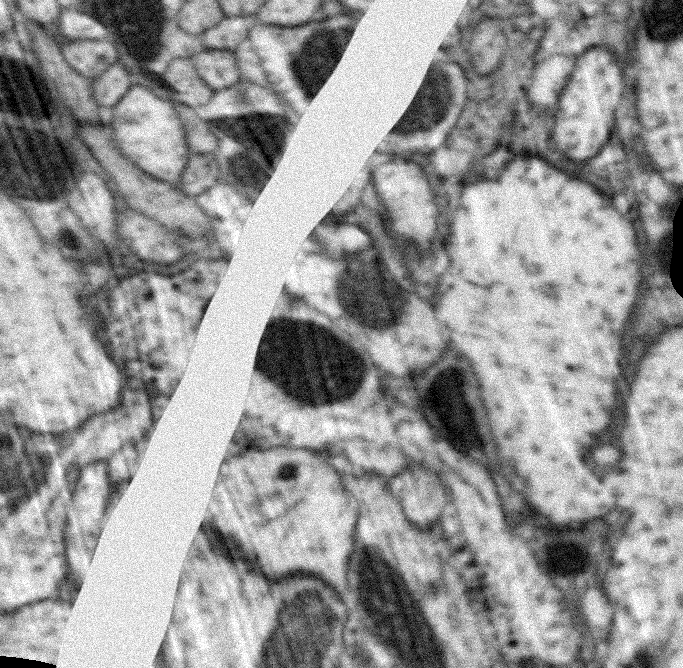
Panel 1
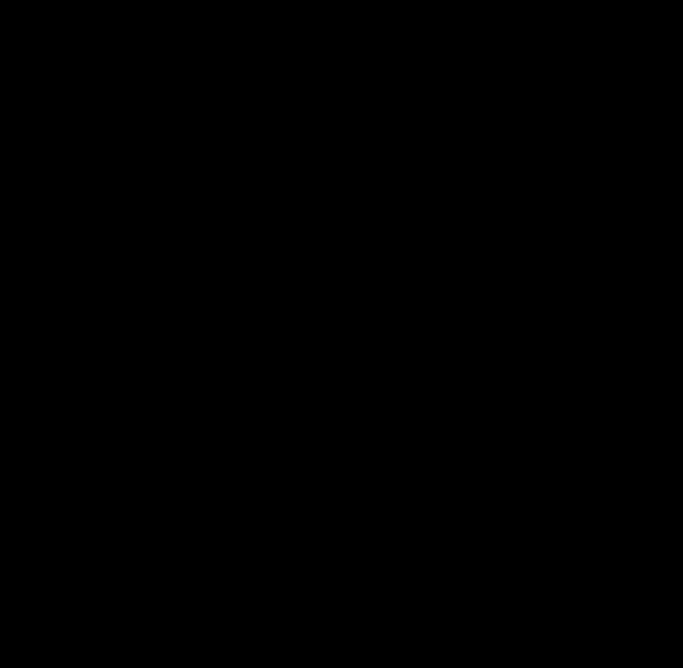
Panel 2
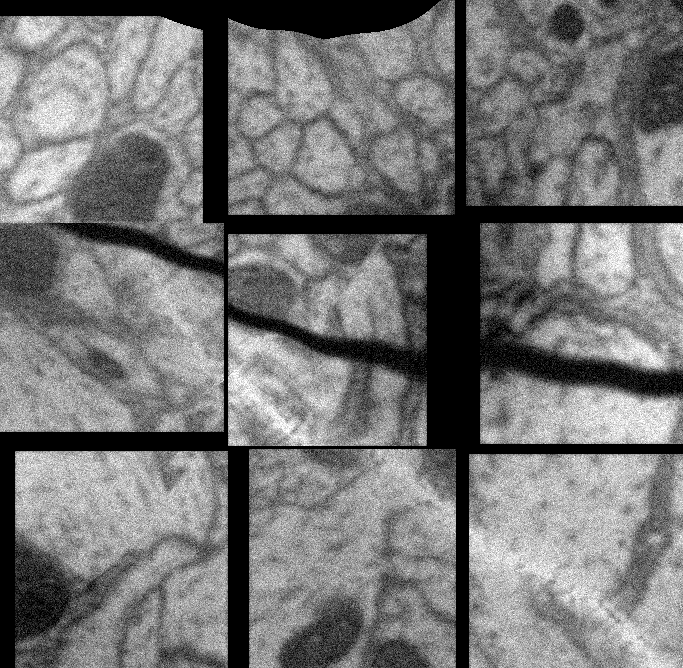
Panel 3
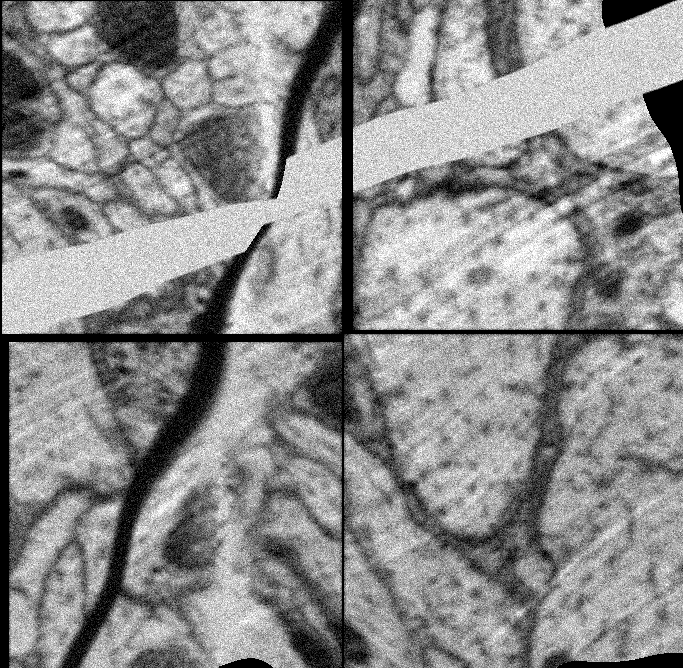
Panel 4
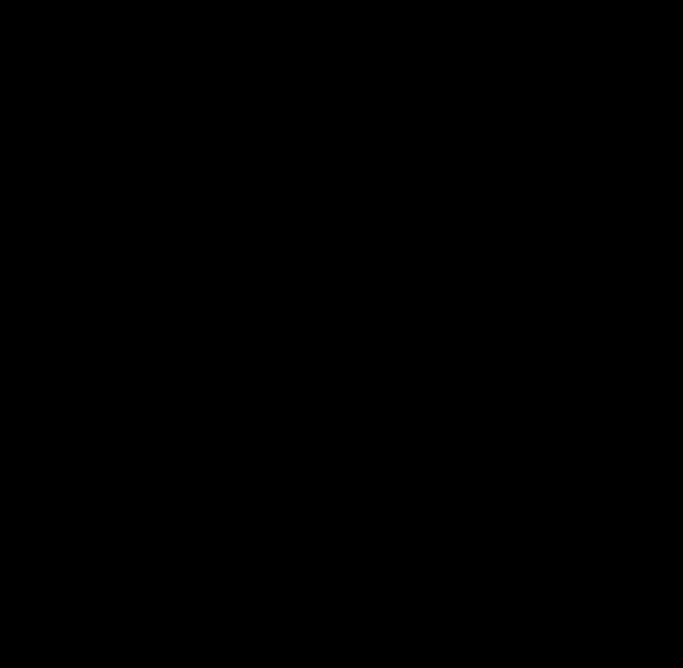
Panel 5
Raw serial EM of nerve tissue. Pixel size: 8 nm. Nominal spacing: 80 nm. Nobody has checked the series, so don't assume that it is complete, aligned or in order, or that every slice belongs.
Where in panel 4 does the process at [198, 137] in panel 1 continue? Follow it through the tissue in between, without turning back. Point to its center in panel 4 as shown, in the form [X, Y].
[159, 132]

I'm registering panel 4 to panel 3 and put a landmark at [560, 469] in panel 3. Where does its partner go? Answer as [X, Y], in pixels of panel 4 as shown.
[463, 399]

